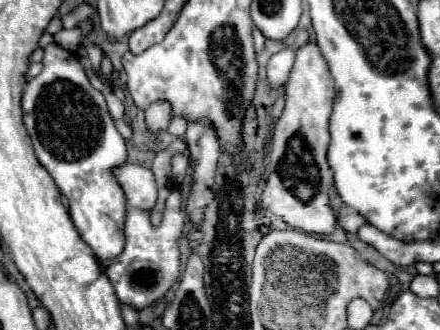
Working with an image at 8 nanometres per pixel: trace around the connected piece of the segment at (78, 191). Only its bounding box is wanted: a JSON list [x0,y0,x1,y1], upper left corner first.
[22,44,128,260]

